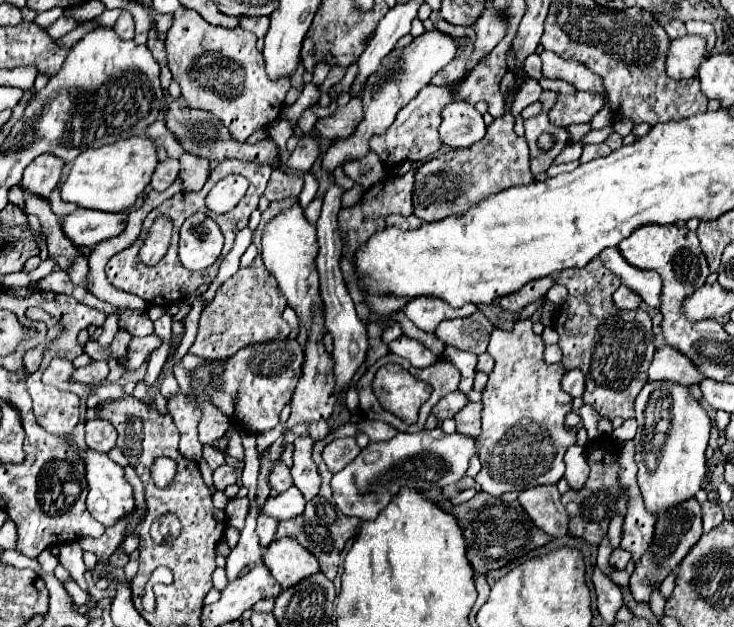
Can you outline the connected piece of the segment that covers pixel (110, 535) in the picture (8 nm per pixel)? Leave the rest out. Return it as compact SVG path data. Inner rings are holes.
M127 516L127 520L121 520L119 524L115 524L115 528L107 528L101 538L83 538L83 540L79 540L79 546L83 550L95 552L99 561L105 562L121 544L123 530L127 528L127 524L129 524L129 516Z

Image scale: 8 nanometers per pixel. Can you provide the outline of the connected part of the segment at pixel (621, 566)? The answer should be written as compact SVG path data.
M615 548L611 558L609 558L609 564L615 568L615 570L625 570L627 562L631 560L631 554L627 550L621 550L621 548Z

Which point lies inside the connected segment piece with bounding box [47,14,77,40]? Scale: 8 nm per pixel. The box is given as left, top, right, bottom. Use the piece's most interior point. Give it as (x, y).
(61, 26)

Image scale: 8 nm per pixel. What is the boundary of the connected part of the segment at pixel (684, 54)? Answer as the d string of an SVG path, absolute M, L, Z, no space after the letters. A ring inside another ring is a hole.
M683 36L671 40L671 46L667 50L665 58L665 70L667 76L673 80L693 78L701 60L707 56L705 52L705 40L701 36Z

